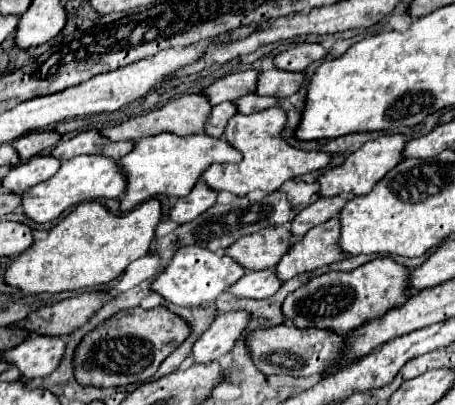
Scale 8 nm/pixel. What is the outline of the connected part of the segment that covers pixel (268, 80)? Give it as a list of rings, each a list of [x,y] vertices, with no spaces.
[[[267,68],[261,70],[259,74],[259,84],[257,84],[257,94],[265,96],[293,96],[305,80],[305,74],[301,72],[287,72],[279,68]]]

